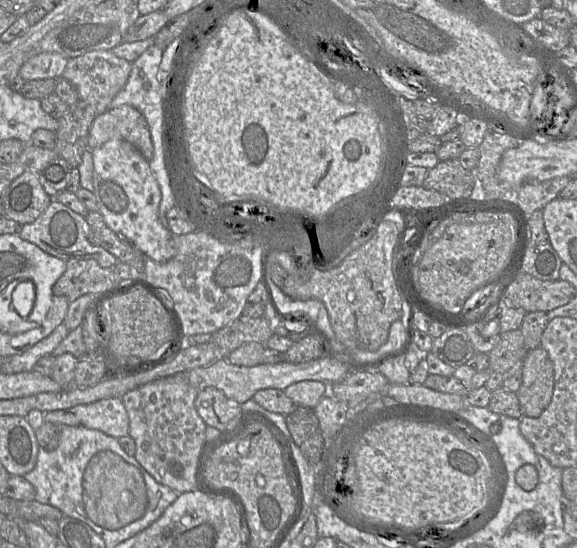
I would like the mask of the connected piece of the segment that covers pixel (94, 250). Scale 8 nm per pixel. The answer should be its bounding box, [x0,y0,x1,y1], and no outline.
[19,199,119,268]

